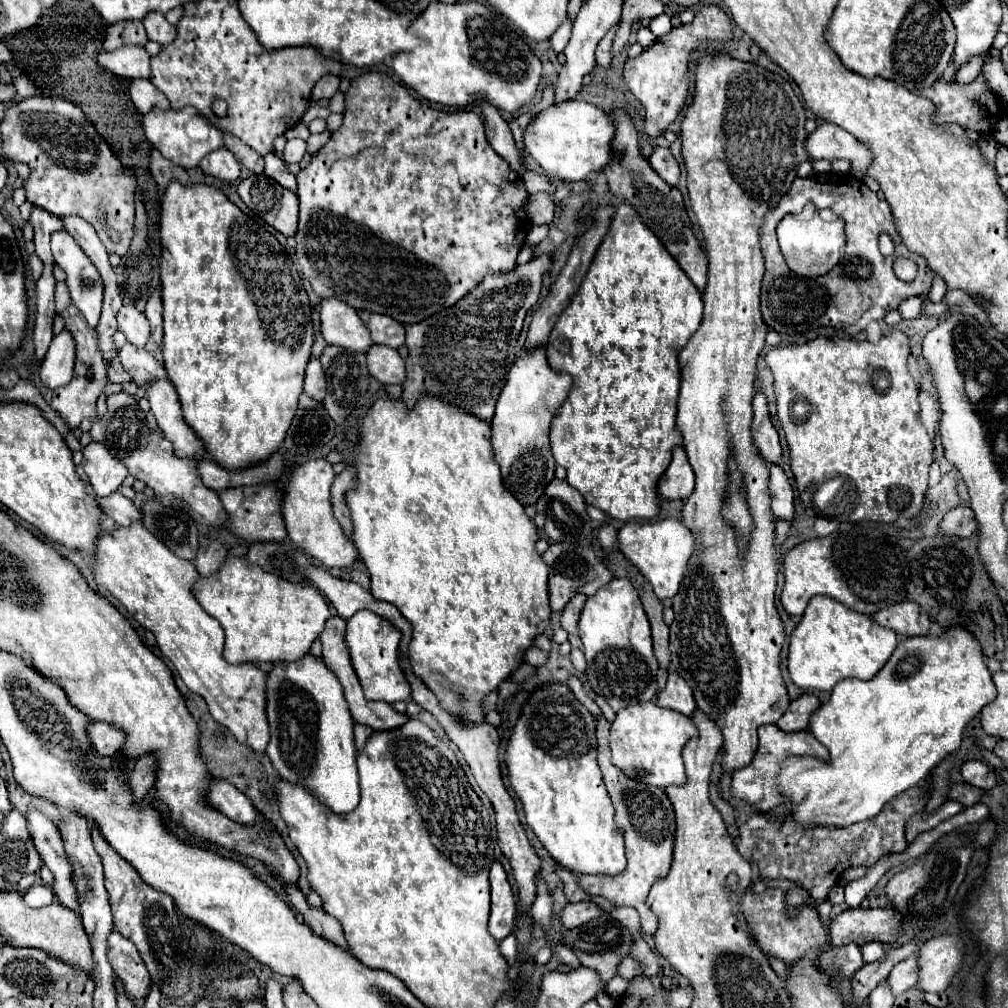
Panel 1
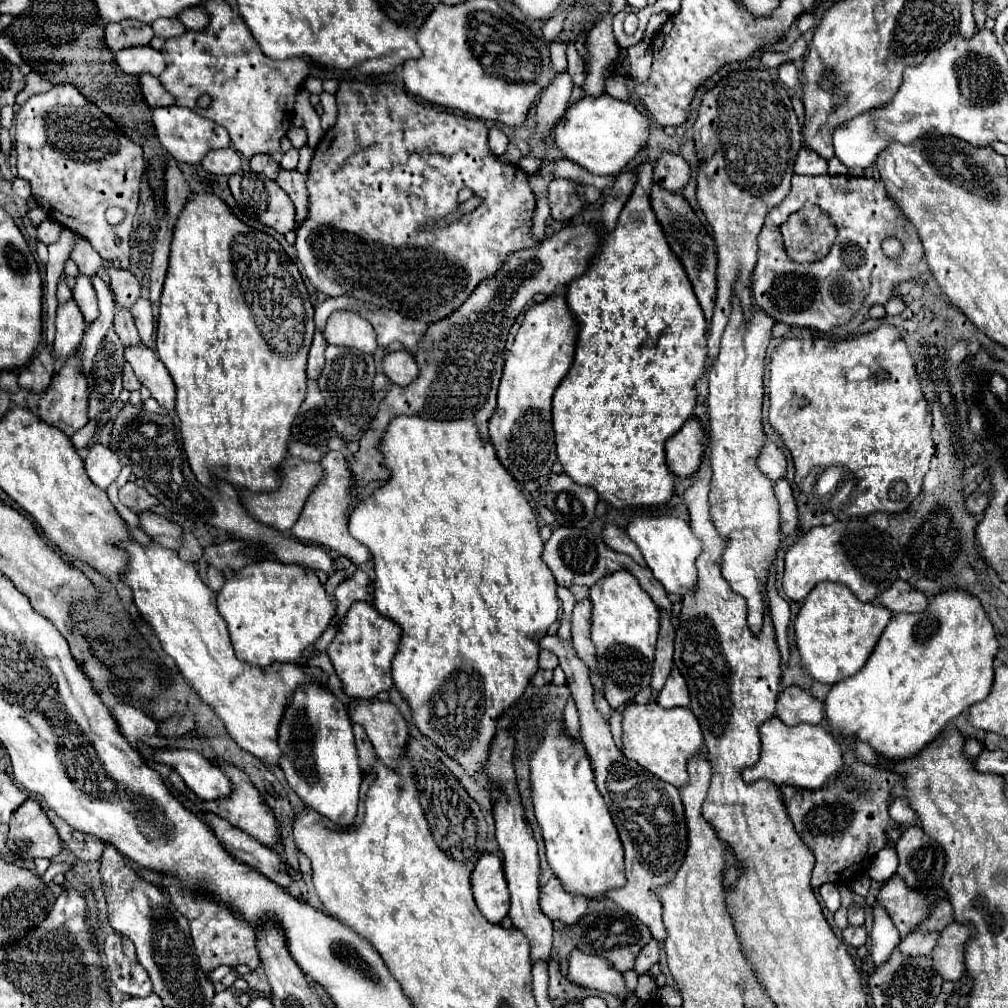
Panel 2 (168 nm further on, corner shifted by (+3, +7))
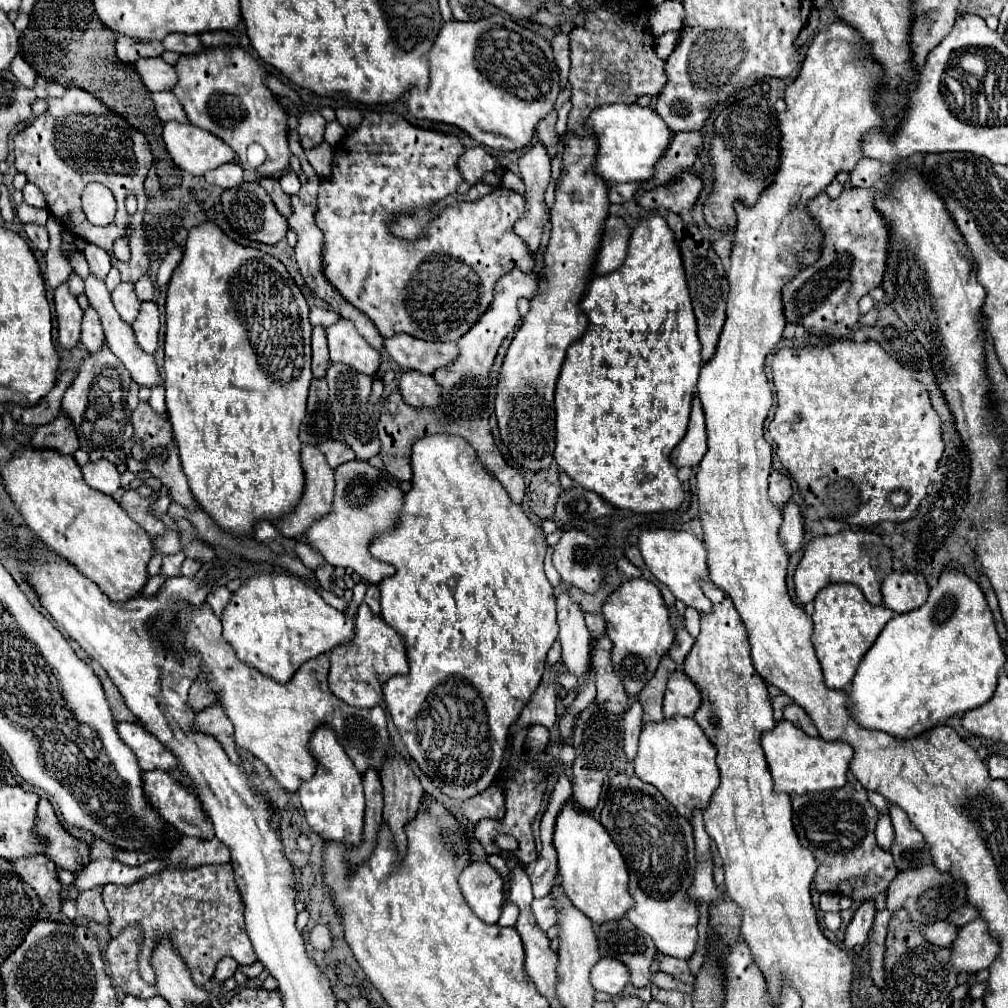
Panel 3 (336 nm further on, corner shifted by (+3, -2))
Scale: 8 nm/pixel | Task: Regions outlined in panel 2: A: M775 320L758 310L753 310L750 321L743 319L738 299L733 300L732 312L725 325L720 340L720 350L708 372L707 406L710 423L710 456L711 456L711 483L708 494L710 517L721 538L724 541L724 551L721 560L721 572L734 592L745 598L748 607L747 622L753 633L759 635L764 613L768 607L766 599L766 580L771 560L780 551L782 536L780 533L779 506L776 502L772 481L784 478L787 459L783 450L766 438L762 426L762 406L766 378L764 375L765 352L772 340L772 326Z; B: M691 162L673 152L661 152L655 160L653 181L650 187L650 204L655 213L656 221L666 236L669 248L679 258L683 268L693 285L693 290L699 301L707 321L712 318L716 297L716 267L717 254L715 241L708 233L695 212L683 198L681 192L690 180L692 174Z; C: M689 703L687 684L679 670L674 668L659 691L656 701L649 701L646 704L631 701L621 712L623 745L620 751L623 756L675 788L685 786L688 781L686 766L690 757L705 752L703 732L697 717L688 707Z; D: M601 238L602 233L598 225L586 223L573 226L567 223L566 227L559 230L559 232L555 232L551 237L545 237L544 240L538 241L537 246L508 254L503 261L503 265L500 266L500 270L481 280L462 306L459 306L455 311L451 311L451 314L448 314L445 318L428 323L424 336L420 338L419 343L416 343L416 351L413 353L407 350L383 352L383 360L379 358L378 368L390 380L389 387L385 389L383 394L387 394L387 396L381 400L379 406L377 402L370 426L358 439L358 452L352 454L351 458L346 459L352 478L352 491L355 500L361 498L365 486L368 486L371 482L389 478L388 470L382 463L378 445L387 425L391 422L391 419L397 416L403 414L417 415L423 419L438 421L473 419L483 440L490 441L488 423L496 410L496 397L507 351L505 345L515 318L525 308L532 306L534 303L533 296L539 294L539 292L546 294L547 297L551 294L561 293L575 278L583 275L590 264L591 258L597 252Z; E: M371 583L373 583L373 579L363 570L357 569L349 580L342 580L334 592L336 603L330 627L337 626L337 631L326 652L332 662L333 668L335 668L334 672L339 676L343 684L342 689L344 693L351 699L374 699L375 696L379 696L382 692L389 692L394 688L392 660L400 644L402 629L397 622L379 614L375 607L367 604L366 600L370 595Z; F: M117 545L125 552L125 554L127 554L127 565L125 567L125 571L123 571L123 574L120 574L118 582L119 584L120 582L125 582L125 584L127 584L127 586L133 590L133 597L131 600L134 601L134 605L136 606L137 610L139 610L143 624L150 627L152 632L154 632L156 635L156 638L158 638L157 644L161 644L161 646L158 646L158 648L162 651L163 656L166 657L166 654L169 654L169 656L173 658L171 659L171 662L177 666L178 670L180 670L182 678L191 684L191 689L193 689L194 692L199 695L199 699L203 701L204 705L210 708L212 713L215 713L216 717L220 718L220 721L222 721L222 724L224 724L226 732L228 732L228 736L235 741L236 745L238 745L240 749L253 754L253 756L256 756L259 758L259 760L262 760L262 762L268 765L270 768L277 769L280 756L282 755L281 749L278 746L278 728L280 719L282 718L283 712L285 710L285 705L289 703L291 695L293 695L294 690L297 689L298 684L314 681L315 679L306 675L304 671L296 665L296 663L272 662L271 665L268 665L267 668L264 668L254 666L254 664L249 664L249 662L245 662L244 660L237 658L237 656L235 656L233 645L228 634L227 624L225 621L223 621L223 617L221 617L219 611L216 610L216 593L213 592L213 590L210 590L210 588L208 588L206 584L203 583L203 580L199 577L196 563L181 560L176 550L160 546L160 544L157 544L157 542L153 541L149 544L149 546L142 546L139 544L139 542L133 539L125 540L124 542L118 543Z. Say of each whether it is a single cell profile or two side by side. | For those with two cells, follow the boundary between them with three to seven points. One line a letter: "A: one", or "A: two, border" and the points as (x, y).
A: two, border (766, 438), (756, 458), (756, 465), (771, 481)
B: two, border (652, 182), (657, 182), (666, 189), (680, 193)
C: two, border (656, 700), (661, 706), (667, 708), (675, 706), (687, 707)
D: two, border (412, 353), (411, 357), (417, 366), (417, 373), (414, 378), (406, 385), (390, 384)
E: two, border (365, 601), (356, 600), (348, 608), (337, 626)
F: one

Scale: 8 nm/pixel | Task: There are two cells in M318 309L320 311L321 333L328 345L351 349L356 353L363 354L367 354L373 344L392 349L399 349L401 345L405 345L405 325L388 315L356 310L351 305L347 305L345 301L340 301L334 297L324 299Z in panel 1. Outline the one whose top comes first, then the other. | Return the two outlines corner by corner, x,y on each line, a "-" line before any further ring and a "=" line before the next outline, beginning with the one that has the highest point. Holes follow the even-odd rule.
332,297
324,299
318,309
321,333
328,345
368,353
373,345
371,333
354,307
=
357,310
360,319
371,333
373,344
399,349
405,345
406,330
402,322
388,315

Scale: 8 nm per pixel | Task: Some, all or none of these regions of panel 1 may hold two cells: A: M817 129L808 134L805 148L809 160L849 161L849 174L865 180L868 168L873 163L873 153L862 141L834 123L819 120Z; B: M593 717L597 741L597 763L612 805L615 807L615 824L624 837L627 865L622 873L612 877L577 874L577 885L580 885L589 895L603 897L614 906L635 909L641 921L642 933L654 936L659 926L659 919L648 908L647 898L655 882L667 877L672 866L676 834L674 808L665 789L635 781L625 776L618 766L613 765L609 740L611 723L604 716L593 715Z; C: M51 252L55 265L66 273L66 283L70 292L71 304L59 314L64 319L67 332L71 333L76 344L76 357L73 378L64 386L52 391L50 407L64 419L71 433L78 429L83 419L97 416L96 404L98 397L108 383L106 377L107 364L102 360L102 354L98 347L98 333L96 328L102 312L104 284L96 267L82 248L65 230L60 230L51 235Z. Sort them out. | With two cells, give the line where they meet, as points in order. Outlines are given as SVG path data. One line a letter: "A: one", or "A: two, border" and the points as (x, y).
A: one
B: one
C: two, border (71, 304), (79, 311), (85, 322), (94, 328)

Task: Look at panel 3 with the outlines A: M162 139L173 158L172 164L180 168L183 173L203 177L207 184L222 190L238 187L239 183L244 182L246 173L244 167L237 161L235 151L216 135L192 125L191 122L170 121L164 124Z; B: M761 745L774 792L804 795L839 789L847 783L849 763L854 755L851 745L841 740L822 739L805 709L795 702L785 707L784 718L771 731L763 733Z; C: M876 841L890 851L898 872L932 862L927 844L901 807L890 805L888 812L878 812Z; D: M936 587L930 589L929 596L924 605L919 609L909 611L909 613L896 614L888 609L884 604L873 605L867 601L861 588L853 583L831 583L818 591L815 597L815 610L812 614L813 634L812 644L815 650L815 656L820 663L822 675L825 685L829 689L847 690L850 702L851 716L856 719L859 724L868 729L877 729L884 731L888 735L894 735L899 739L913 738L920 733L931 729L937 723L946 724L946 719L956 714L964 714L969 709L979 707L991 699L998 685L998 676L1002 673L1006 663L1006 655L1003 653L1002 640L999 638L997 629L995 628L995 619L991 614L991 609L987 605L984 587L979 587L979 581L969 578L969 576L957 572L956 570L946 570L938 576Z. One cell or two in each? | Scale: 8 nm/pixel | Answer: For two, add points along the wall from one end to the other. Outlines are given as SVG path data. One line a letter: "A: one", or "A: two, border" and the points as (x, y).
A: two, border (236, 161), (220, 164), (208, 170), (202, 176)
B: two, border (784, 718), (799, 726), (810, 736), (818, 736)
C: two, border (888, 812), (894, 832), (889, 847), (890, 850)
D: two, border (895, 613), (882, 627), (876, 639), (860, 659), (847, 689)

